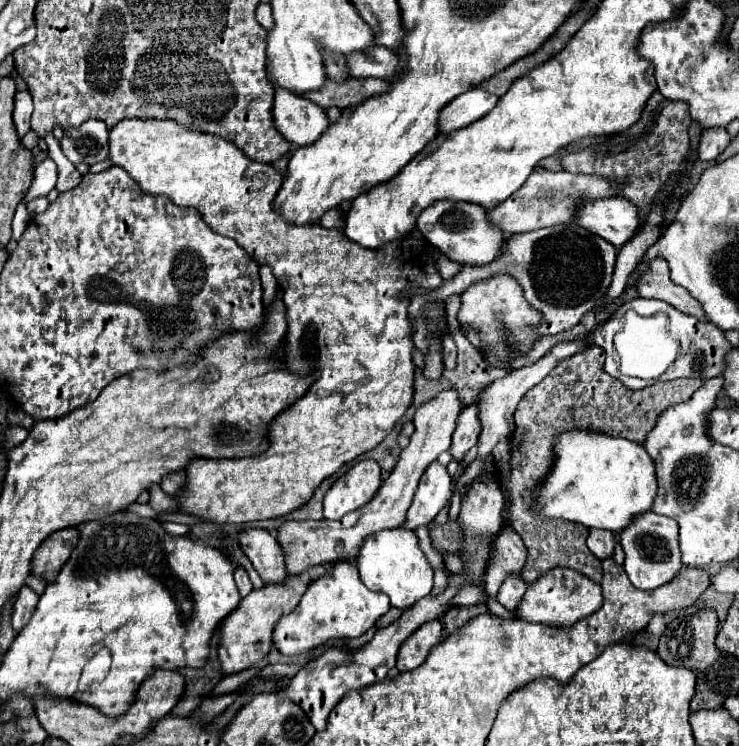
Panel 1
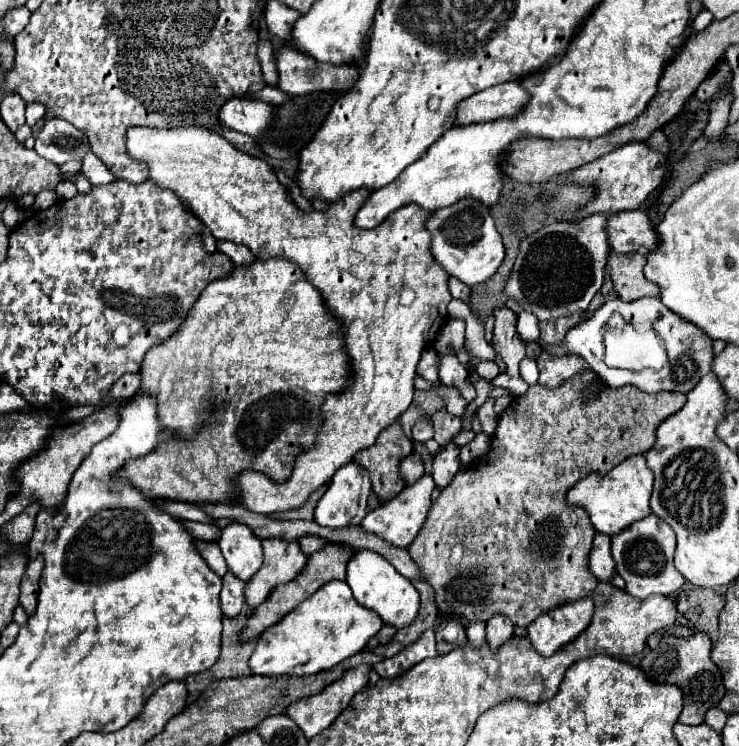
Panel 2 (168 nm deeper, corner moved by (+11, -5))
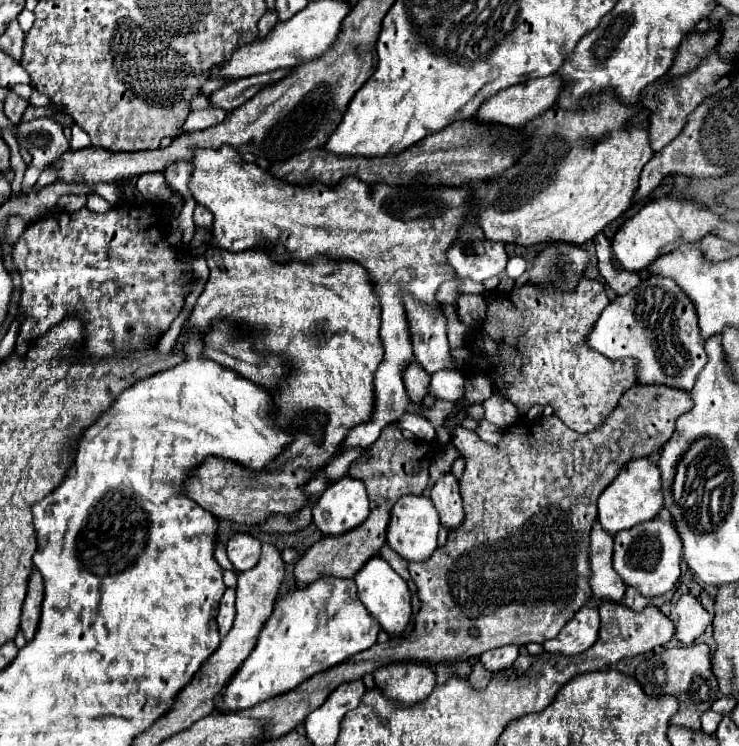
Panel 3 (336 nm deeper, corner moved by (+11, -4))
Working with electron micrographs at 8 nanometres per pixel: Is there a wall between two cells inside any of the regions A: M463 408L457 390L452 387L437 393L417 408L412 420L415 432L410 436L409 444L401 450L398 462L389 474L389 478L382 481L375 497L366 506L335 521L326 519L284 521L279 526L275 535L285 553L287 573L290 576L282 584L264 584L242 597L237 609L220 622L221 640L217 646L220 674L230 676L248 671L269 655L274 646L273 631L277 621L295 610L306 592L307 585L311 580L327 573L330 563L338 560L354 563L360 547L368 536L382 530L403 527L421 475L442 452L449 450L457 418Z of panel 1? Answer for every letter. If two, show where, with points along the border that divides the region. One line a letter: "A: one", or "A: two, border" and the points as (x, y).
A: two, border (329, 565), (312, 565), (301, 573), (290, 575)

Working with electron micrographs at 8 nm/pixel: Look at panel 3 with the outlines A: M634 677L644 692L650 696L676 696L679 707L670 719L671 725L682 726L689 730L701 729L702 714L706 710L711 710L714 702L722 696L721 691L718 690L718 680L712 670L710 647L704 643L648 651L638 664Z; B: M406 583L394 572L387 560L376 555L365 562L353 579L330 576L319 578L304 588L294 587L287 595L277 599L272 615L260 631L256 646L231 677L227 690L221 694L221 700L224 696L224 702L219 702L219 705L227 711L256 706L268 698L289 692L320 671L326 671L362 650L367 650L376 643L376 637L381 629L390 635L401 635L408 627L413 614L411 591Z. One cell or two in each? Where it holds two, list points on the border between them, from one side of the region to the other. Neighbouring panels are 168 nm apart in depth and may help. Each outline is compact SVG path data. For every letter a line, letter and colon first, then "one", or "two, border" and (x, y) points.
A: one
B: two, border (353, 578), (357, 598), (381, 628)

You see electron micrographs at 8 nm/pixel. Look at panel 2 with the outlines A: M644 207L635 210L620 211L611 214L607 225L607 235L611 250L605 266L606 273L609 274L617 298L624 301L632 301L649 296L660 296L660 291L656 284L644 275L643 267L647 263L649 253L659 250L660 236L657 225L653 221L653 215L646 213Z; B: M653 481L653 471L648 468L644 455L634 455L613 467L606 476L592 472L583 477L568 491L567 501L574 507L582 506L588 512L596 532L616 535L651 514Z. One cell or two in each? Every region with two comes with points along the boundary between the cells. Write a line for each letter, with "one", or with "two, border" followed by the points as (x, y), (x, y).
A: two, border (611, 250), (621, 254), (640, 253), (646, 256)
B: one

